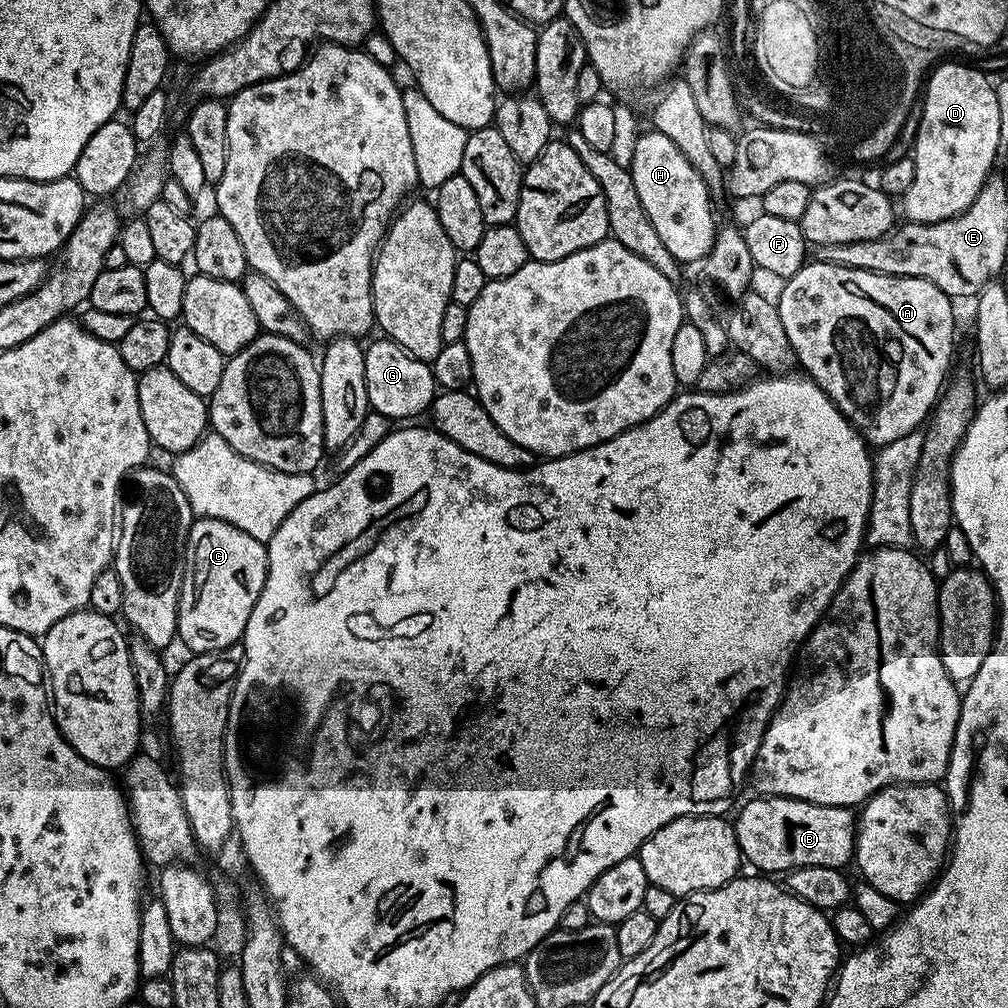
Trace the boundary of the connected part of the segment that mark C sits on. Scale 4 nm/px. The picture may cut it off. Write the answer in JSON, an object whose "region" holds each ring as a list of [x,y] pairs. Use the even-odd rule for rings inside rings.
{"region":[[[205,516],[193,519],[188,535],[188,545],[184,551],[184,577],[182,590],[178,598],[178,633],[179,643],[184,643],[189,653],[220,652],[231,644],[239,644],[244,639],[246,622],[254,610],[254,602],[262,594],[262,586],[268,573],[268,545],[258,538],[250,538],[246,530],[230,526]]]}

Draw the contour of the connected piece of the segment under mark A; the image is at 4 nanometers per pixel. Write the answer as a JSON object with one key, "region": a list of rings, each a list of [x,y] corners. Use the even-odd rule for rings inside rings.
{"region":[[[806,262],[798,270],[798,274],[787,277],[783,281],[784,289],[780,292],[778,307],[782,326],[786,329],[786,338],[792,347],[792,355],[795,363],[801,364],[803,371],[815,384],[838,406],[856,431],[864,437],[865,441],[872,446],[881,446],[903,438],[906,434],[917,431],[925,423],[929,414],[933,411],[942,389],[945,387],[944,375],[952,364],[952,331],[956,328],[956,312],[952,309],[953,297],[946,295],[934,282],[926,282],[922,278],[910,278],[909,276],[887,276],[870,270],[854,270],[837,264],[821,264],[819,262]]]}

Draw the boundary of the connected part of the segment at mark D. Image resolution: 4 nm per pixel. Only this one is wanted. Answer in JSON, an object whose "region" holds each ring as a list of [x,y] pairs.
{"region":[[[944,64],[934,72],[926,80],[928,93],[914,141],[914,182],[902,198],[905,217],[913,224],[937,224],[967,210],[993,171],[996,151],[1002,148],[993,81],[964,64]]]}

